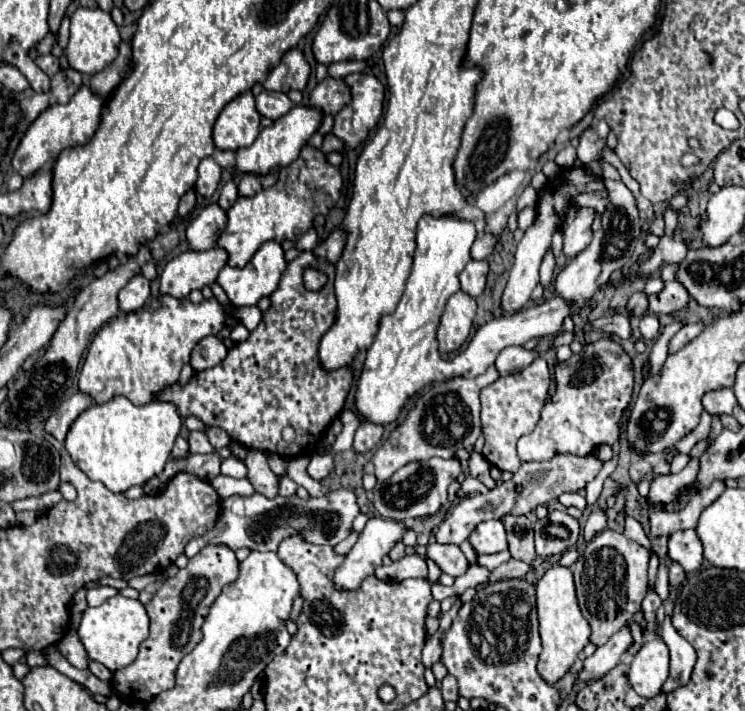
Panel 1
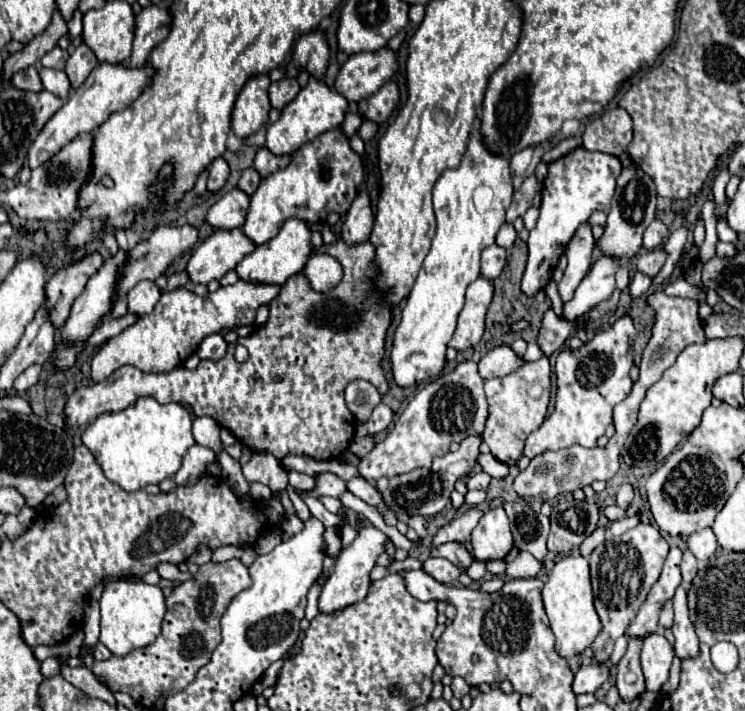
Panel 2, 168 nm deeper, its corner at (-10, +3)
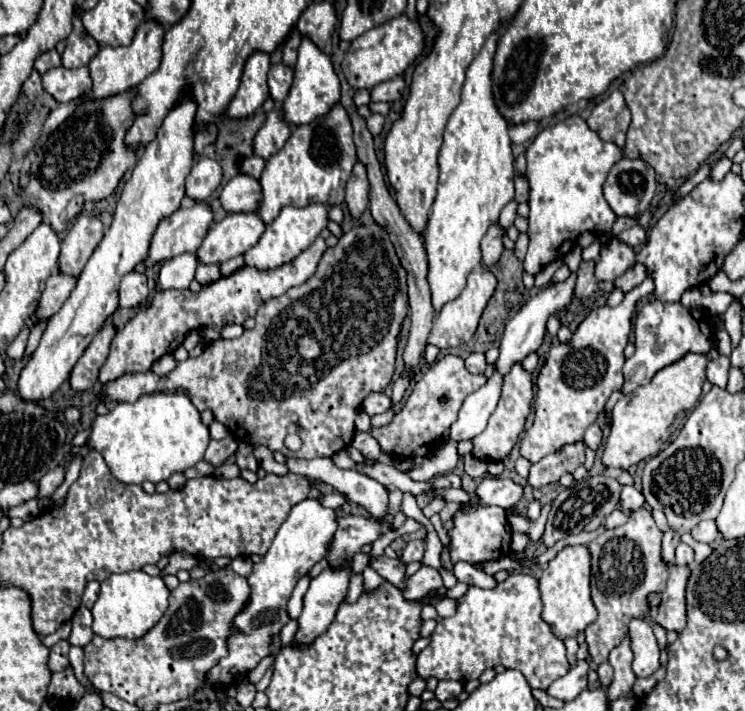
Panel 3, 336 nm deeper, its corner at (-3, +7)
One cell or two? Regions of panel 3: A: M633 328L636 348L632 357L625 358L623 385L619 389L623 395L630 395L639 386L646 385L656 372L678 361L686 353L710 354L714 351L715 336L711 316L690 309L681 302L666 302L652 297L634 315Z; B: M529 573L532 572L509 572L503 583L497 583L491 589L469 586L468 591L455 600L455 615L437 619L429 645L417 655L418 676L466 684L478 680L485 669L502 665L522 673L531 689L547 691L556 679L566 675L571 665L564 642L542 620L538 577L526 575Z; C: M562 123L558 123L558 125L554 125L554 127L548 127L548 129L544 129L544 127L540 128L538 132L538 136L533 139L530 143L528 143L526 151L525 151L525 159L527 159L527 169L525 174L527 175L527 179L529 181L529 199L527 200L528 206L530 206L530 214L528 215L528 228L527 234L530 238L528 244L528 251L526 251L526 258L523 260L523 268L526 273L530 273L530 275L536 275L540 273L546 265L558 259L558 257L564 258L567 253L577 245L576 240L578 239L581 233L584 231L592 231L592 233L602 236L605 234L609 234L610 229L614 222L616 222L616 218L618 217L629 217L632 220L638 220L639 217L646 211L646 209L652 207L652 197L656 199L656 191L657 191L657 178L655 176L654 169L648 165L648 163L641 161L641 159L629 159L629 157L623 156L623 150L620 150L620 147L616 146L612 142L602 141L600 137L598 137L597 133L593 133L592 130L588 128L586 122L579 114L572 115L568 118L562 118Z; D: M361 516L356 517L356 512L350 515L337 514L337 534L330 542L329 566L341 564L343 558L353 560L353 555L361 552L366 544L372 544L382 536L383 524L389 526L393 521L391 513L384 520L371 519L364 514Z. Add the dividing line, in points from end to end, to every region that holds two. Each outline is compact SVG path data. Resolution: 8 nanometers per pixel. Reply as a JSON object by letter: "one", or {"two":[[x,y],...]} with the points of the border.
{"A":"one","B":"one","C":{"two":[[622,155],[611,167],[602,185],[602,194],[609,208],[617,217]]},"D":"one"}

